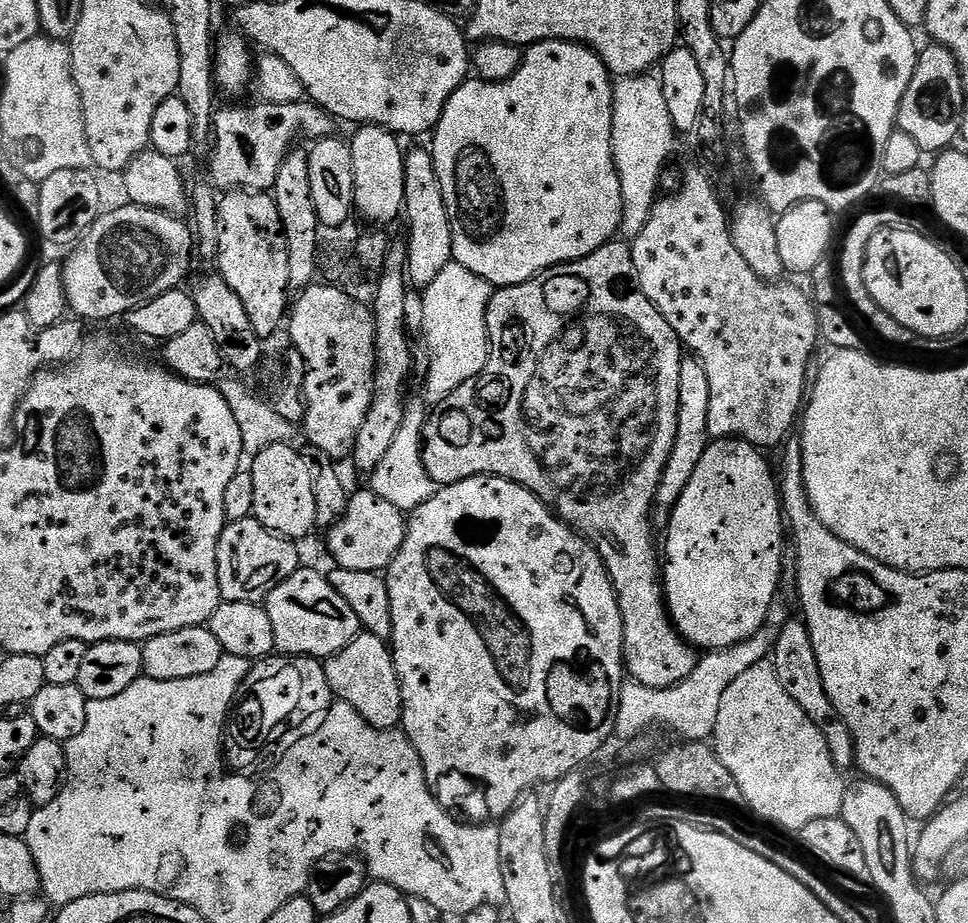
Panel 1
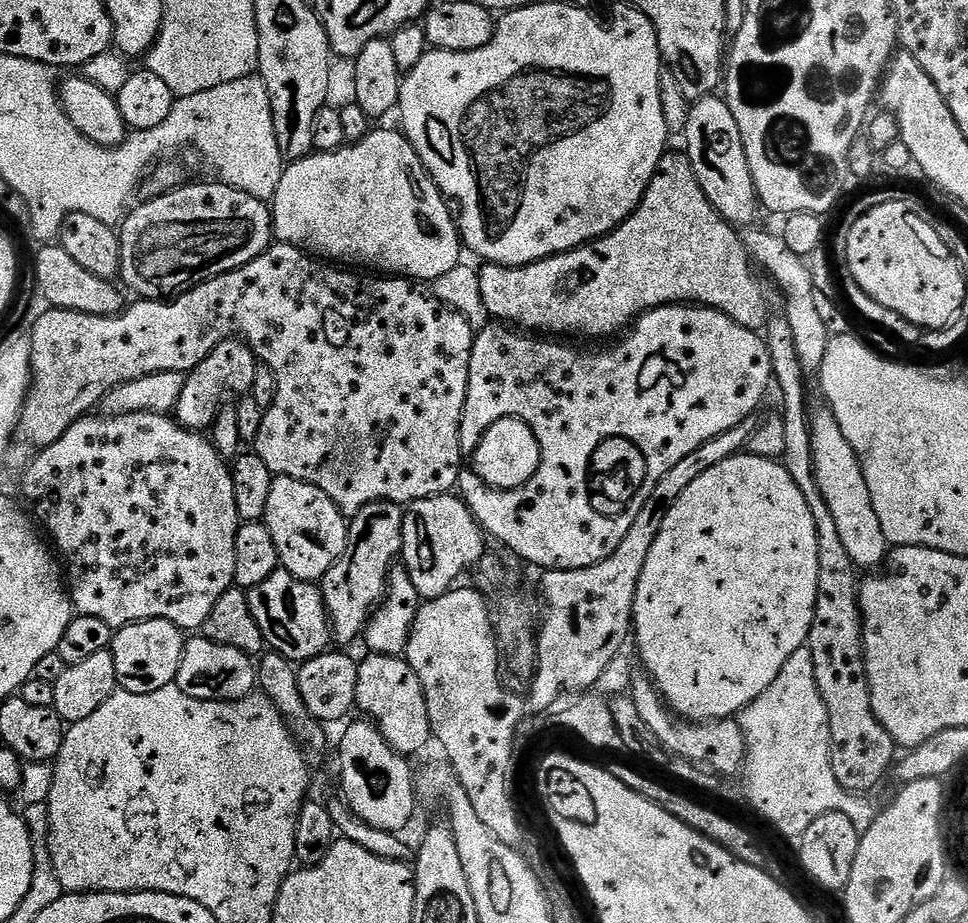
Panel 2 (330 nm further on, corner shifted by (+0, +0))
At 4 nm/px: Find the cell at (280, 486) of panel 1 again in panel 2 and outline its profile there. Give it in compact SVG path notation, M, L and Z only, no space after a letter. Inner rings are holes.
M277 476L270 486L270 499L266 502L263 524L274 538L280 567L294 574L299 580L319 582L342 558L348 545L349 521L336 503L318 486L295 480L289 476Z

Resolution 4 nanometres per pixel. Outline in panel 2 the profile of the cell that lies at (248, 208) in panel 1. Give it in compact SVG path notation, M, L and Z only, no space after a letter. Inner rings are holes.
M233 338L222 342L197 368L185 375L181 397L174 409L175 419L184 428L208 430L216 420L220 408L226 404L231 392L251 393L258 361L245 341Z

